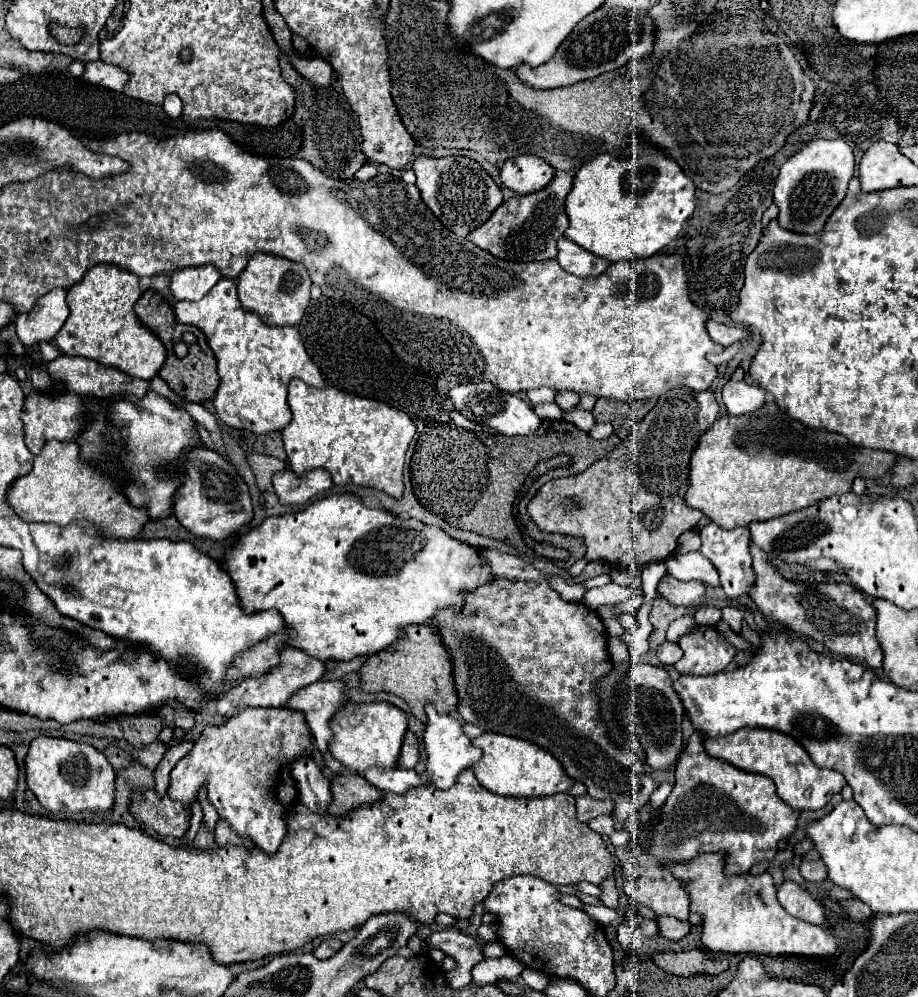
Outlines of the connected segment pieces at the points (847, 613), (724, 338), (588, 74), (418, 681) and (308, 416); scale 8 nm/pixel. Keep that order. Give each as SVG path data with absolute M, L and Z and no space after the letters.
M754 544L750 546L750 554L754 584L748 596L766 618L792 628L800 636L814 638L822 642L830 652L860 662L872 670L882 666L882 650L874 636L874 608L864 600L858 588L852 584L812 584L812 588L810 584L794 584L784 580L782 574L772 568L770 558Z
M708 320L708 322L706 322L706 330L708 330L710 338L712 338L716 344L724 346L724 348L730 346L730 344L734 344L734 342L738 342L738 340L742 340L742 338L746 336L746 332L744 332L742 328L732 326L732 324L718 324L718 322L714 322L714 320Z
M598 8L572 30L572 34L556 50L556 56L552 56L538 68L516 68L516 76L522 80L522 84L536 90L572 86L576 82L592 80L604 72L616 70L628 64L630 60L646 56L652 48L652 42L654 42L654 26L650 24L648 12L642 10L634 12L624 8L616 10Z
M410 626L406 628L406 640L402 644L392 644L368 658L368 664L362 666L362 690L400 696L422 724L426 724L426 702L434 704L440 714L452 714L458 710L454 664L434 626Z
M298 378L290 380L288 406L292 410L292 422L282 430L282 440L284 440L284 450L288 454L290 468L298 476L302 476L314 468L324 468L332 474L332 482L338 486L344 486L344 484L372 486L376 490L386 492L392 498L402 498L404 454L408 450L410 440L416 434L416 426L406 412L396 410L380 400L360 398L360 396L340 392L338 388L332 388L332 386L310 388Z

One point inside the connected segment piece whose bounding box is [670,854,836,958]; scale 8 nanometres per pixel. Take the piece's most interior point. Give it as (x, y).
(741, 914)

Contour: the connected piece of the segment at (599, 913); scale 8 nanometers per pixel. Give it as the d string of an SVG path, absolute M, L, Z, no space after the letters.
M584 904L584 912L594 918L598 924L602 926L614 926L616 922L620 924L624 920L624 916L618 916L616 910L610 910L606 906L590 906L590 904Z

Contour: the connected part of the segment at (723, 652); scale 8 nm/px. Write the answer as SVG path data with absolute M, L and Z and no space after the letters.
M698 626L678 644L682 650L686 650L682 660L674 664L676 672L680 674L702 676L720 672L732 662L736 654L736 650L728 642L724 642L724 638L714 628L706 626Z

